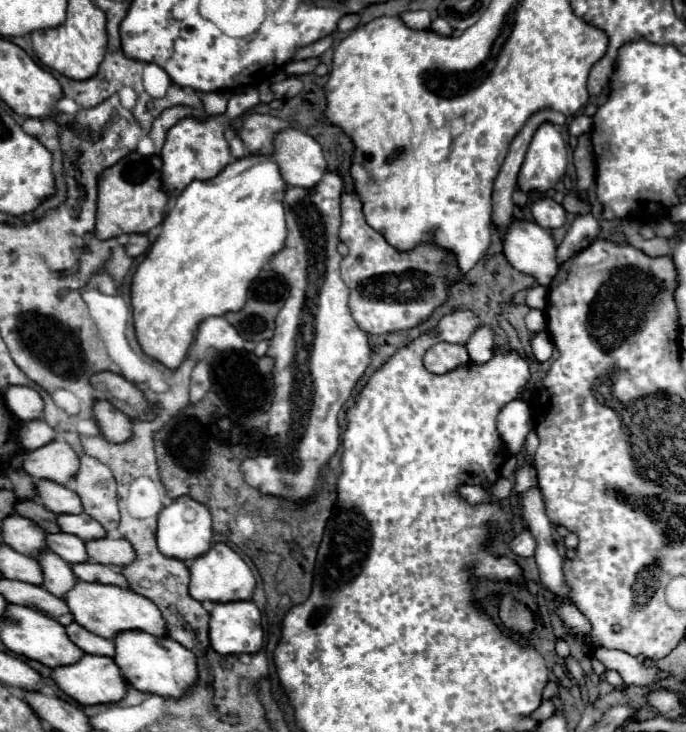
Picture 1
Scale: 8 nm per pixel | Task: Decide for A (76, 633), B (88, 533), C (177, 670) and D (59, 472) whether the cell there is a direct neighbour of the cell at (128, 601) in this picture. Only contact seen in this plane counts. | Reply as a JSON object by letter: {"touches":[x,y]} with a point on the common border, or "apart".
{"A":{"touches":[91,632]},"B":"apart","C":{"touches":[138,630]},"D":"apart"}

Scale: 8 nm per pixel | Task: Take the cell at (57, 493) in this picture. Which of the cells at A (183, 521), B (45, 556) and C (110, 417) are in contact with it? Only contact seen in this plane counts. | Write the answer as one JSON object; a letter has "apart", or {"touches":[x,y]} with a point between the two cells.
{"A":"apart","B":"apart","C":"apart"}

